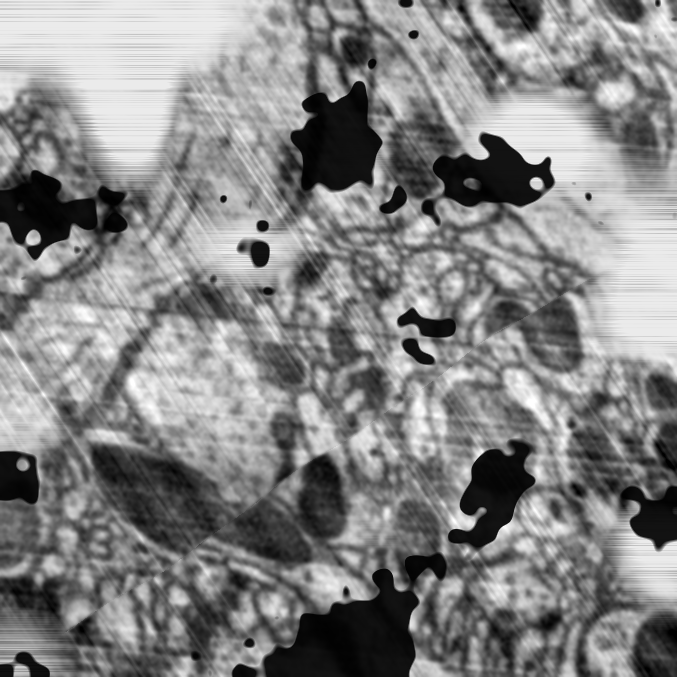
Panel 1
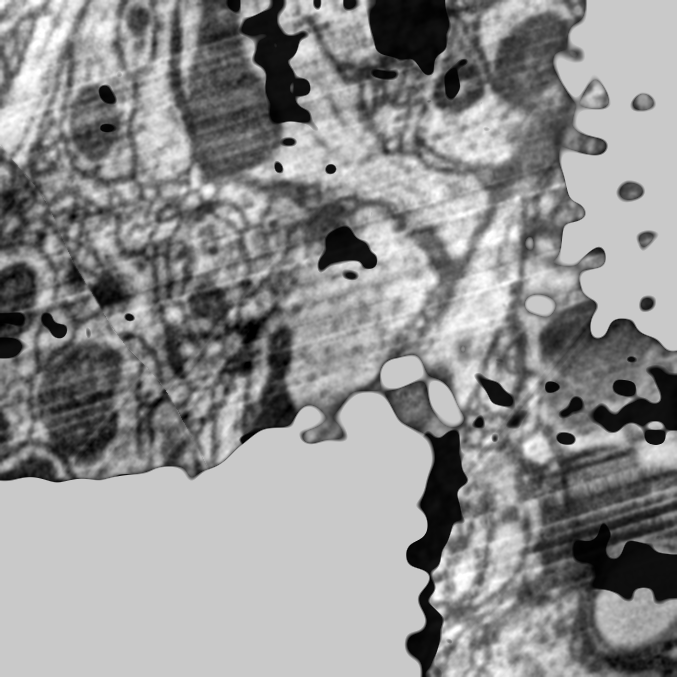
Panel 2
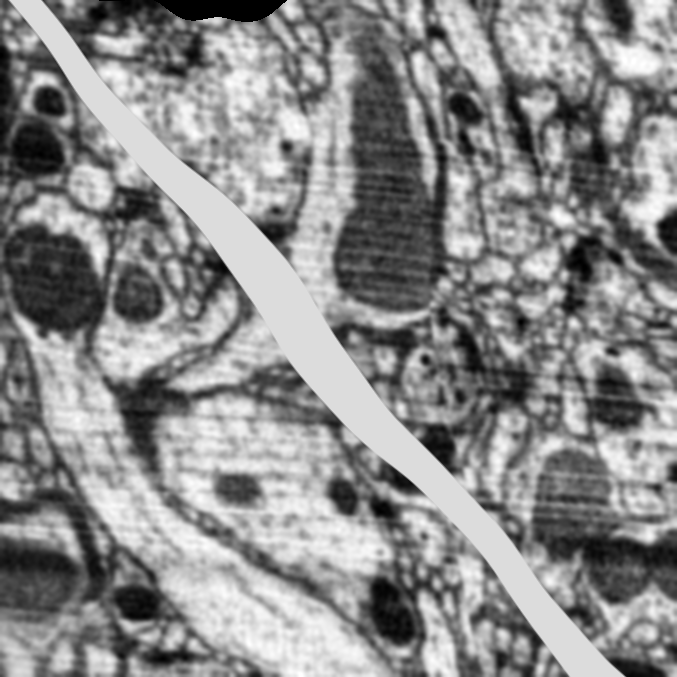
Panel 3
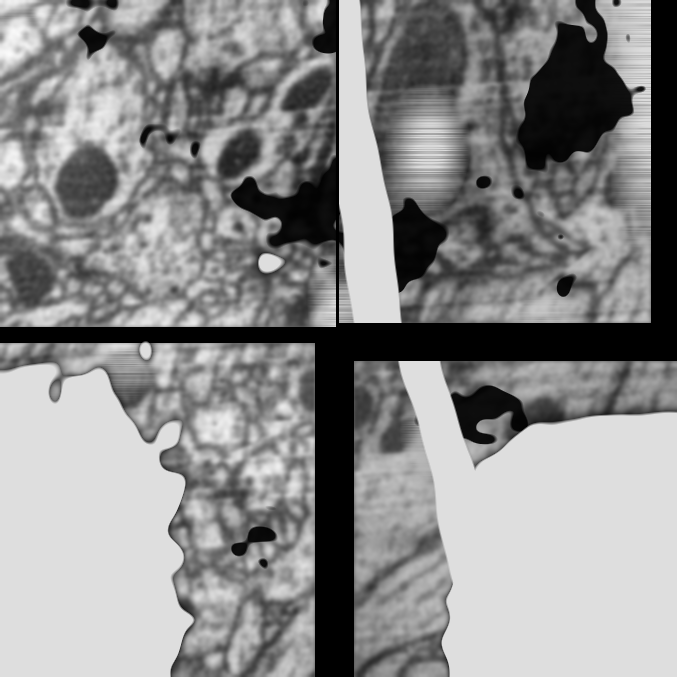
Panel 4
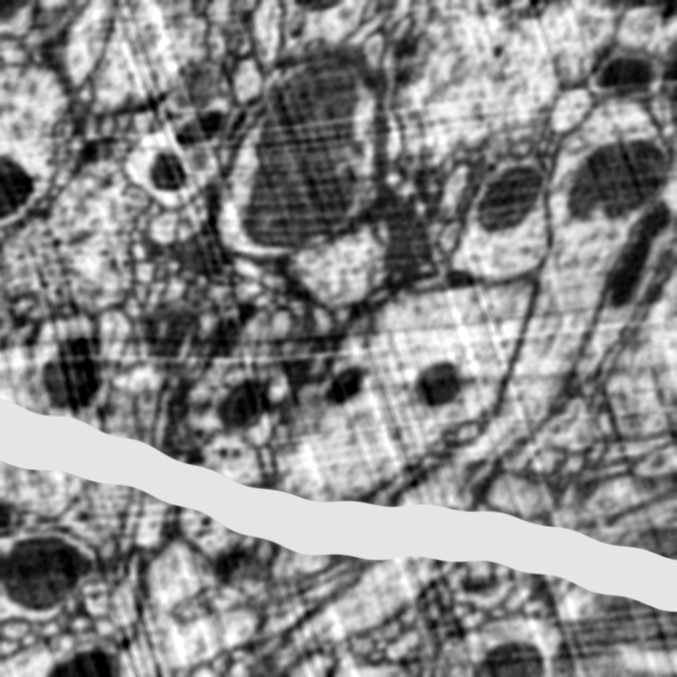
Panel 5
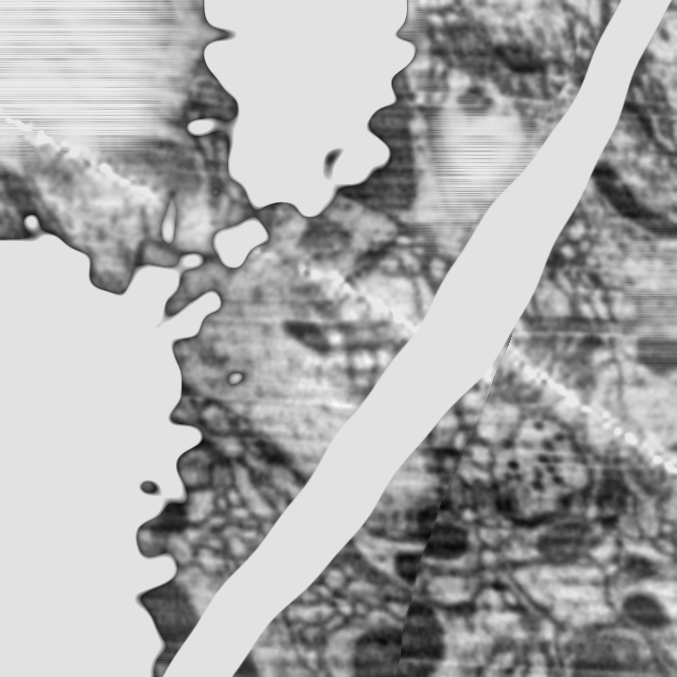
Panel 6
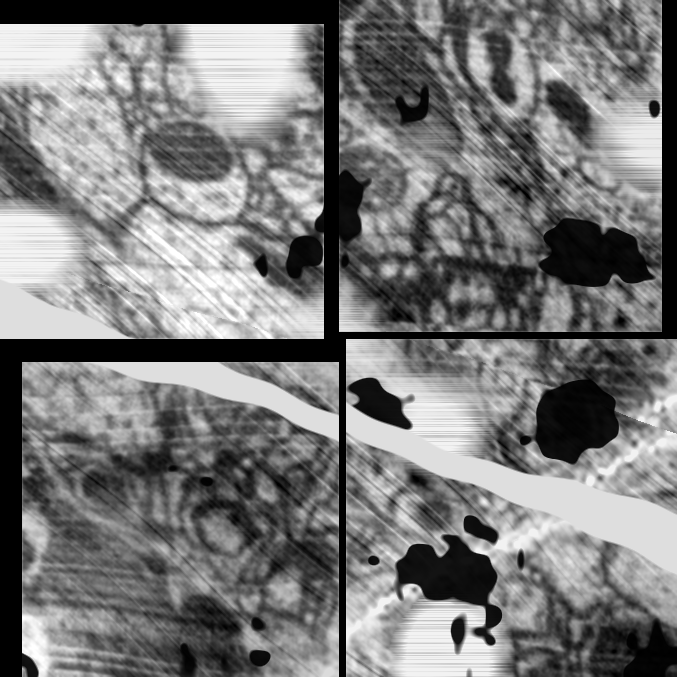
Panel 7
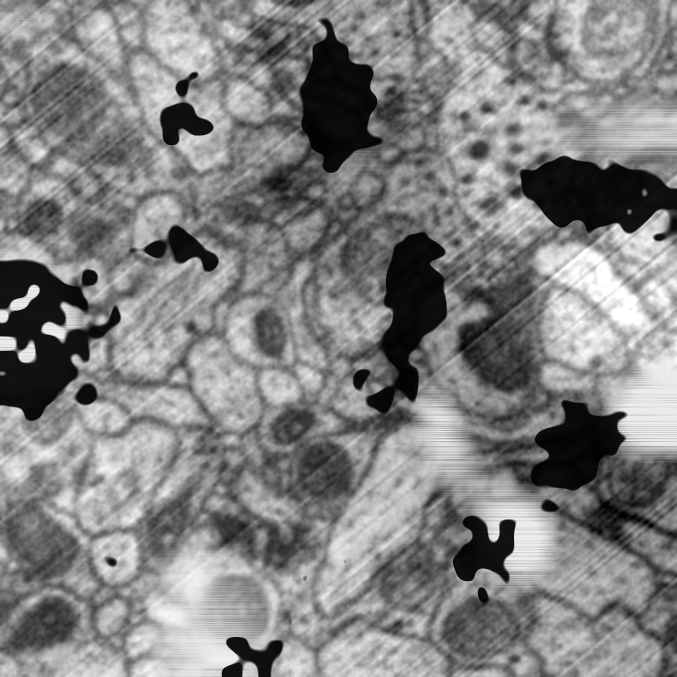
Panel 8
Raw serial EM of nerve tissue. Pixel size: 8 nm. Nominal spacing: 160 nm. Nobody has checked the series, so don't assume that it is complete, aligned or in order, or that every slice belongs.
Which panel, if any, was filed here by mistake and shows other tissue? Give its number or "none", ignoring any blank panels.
8

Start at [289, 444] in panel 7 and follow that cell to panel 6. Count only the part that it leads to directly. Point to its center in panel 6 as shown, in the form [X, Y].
[191, 468]

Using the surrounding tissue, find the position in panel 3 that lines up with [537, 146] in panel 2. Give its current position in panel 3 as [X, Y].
[53, 377]

